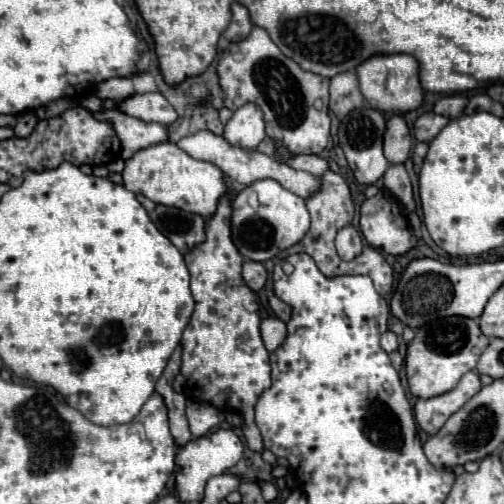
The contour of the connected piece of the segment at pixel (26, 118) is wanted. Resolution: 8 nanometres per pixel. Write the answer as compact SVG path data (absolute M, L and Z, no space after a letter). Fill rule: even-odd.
M28 111L18 115L17 124L14 129L15 136L16 137L29 136L33 132L37 122L38 120L33 111Z

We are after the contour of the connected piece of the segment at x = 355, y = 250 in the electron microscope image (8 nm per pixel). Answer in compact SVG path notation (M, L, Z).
M346 225L346 227L342 227L338 231L338 235L336 235L336 251L344 261L352 261L354 257L358 257L362 253L362 247L364 247L362 237L352 225Z

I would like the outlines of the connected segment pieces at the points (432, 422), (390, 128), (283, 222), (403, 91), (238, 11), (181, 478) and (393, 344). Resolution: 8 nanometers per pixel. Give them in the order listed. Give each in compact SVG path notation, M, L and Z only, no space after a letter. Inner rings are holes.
M474 371L466 373L458 385L448 391L442 393L438 397L430 397L430 399L420 399L414 405L414 417L418 421L418 425L428 433L434 435L450 415L454 415L474 393L478 393L480 389L480 379Z
M392 115L384 133L384 157L390 163L404 163L412 149L412 133L402 115Z
M260 179L246 185L232 203L232 243L242 253L244 259L252 261L268 261L276 257L280 251L298 243L306 229L310 229L310 215L306 209L306 201L278 185L270 179Z
M384 53L384 55L372 55L370 59L362 61L356 67L360 91L366 97L366 101L380 111L392 111L392 113L408 113L422 103L422 87L418 81L418 63L410 55L402 53Z
M232 1L232 21L228 25L228 29L224 31L226 39L228 41L242 41L242 37L246 37L252 29L252 19L250 19L250 13L248 9L238 3L238 1Z
M218 429L210 437L200 437L190 441L190 445L180 447L176 455L176 463L180 465L180 471L176 475L176 495L180 499L186 499L186 503L202 501L206 481L214 475L224 473L232 465L236 465L238 459L242 457L242 449L244 449L242 441L230 429Z
M386 331L384 335L382 335L382 349L386 351L386 353L392 353L392 351L396 351L398 349L398 335L396 333L392 333L392 331Z

